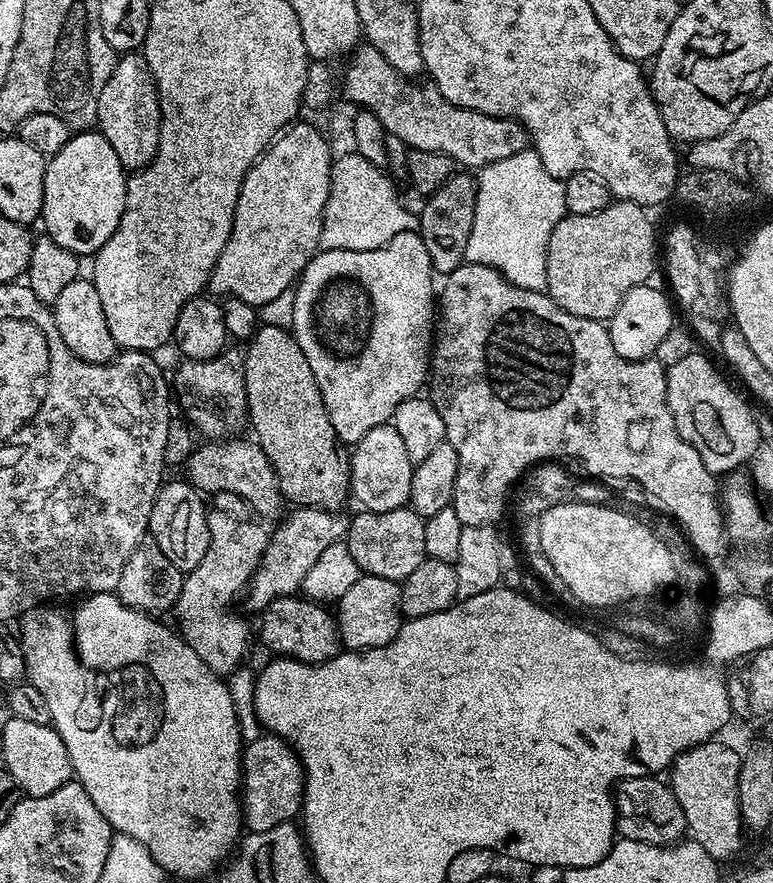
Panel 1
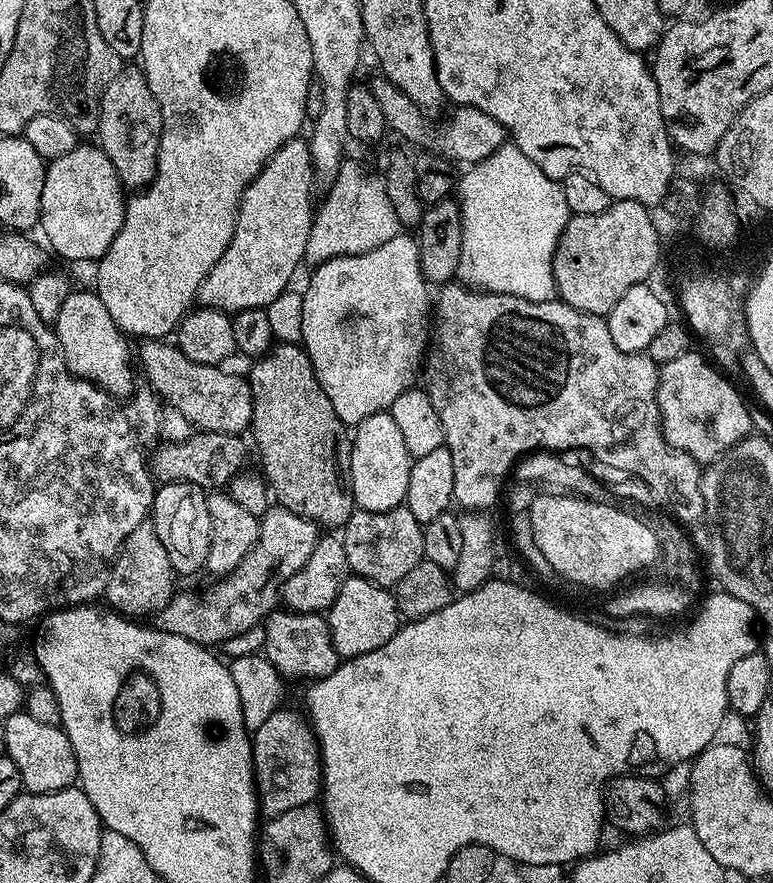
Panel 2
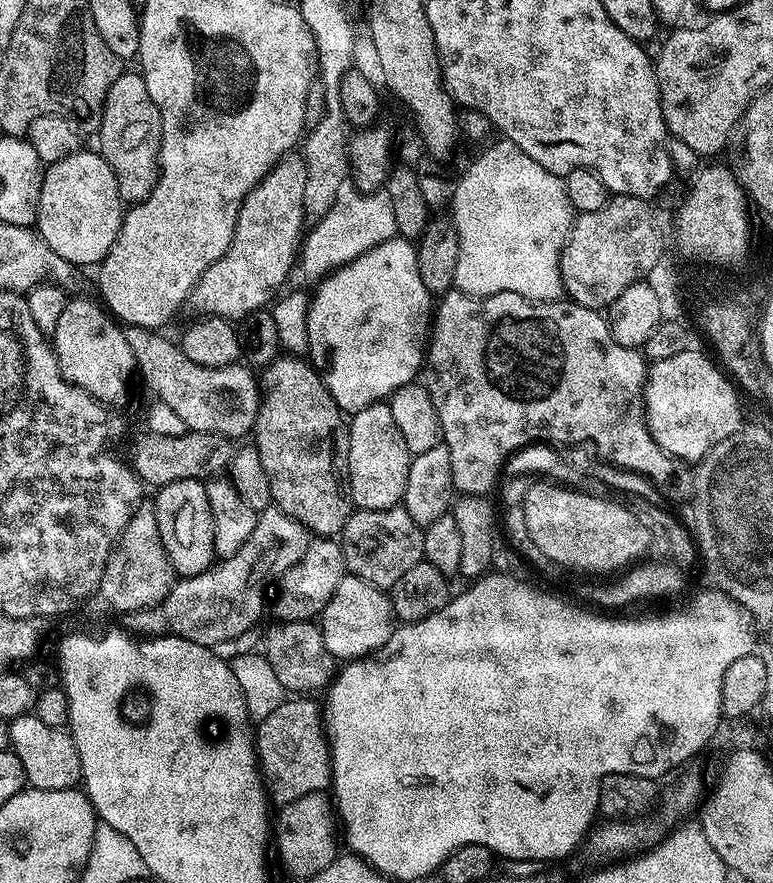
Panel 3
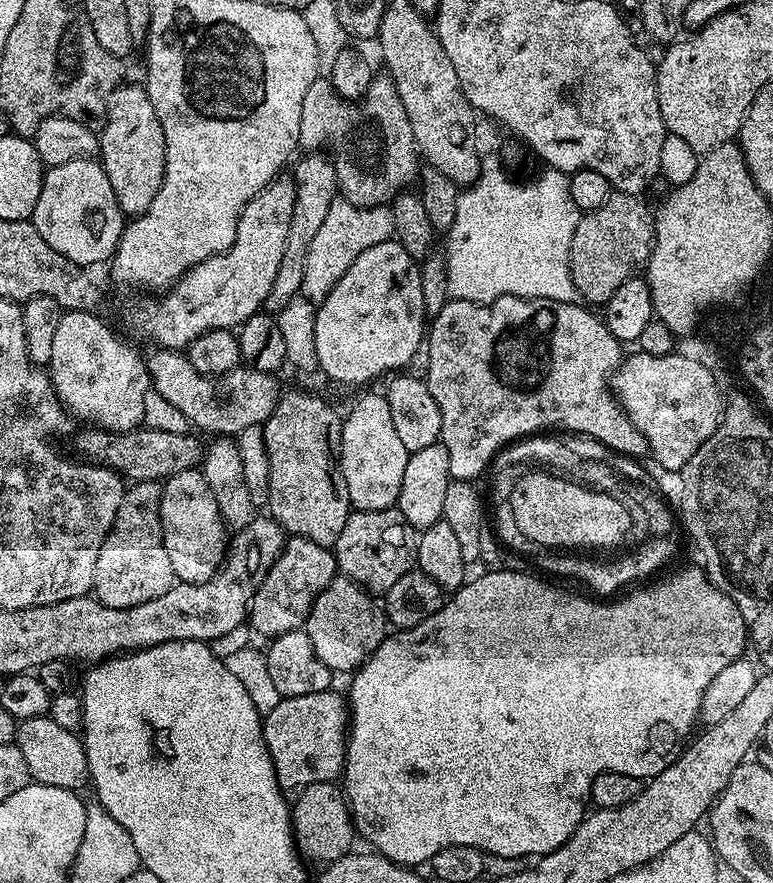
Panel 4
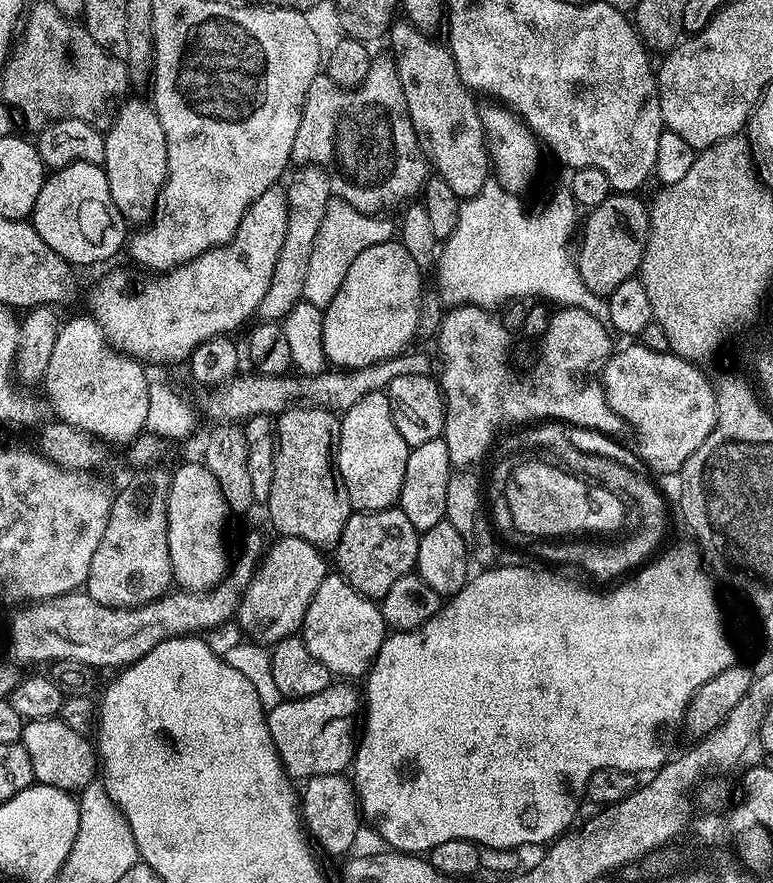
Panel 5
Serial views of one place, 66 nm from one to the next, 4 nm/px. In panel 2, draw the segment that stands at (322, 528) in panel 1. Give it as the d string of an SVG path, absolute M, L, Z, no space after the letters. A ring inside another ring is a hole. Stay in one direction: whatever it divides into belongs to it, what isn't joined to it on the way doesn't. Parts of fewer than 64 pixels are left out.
M279 506L269 507L260 520L260 533L254 542L252 549L238 562L238 566L233 572L228 573L216 585L209 590L205 596L199 596L196 592L177 591L161 612L155 613L154 624L162 632L178 634L182 638L190 638L190 642L198 642L205 646L216 646L223 640L232 640L235 636L240 636L243 632L248 632L252 627L259 625L277 607L282 596L284 584L302 566L306 566L306 558L314 554L314 546L318 539L318 526L298 514Z

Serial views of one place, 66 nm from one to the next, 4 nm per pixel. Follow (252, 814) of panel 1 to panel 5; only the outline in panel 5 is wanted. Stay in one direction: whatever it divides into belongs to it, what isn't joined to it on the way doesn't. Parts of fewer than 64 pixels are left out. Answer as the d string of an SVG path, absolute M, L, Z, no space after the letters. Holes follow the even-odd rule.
M333 682L326 690L322 690L322 694L310 694L310 698L305 700L284 698L278 706L267 709L270 738L293 781L303 782L312 776L343 773L351 765L358 743L358 717L362 712L362 696L361 693L359 696L348 684L351 683Z

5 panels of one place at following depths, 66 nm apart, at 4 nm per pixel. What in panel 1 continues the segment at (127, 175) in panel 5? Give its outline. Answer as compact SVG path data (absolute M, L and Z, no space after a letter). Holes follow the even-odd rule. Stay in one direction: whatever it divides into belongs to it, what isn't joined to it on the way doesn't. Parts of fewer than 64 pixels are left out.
M139 51L123 53L117 59L102 94L98 94L96 123L126 170L142 169L154 158L160 141L160 95L150 66Z

